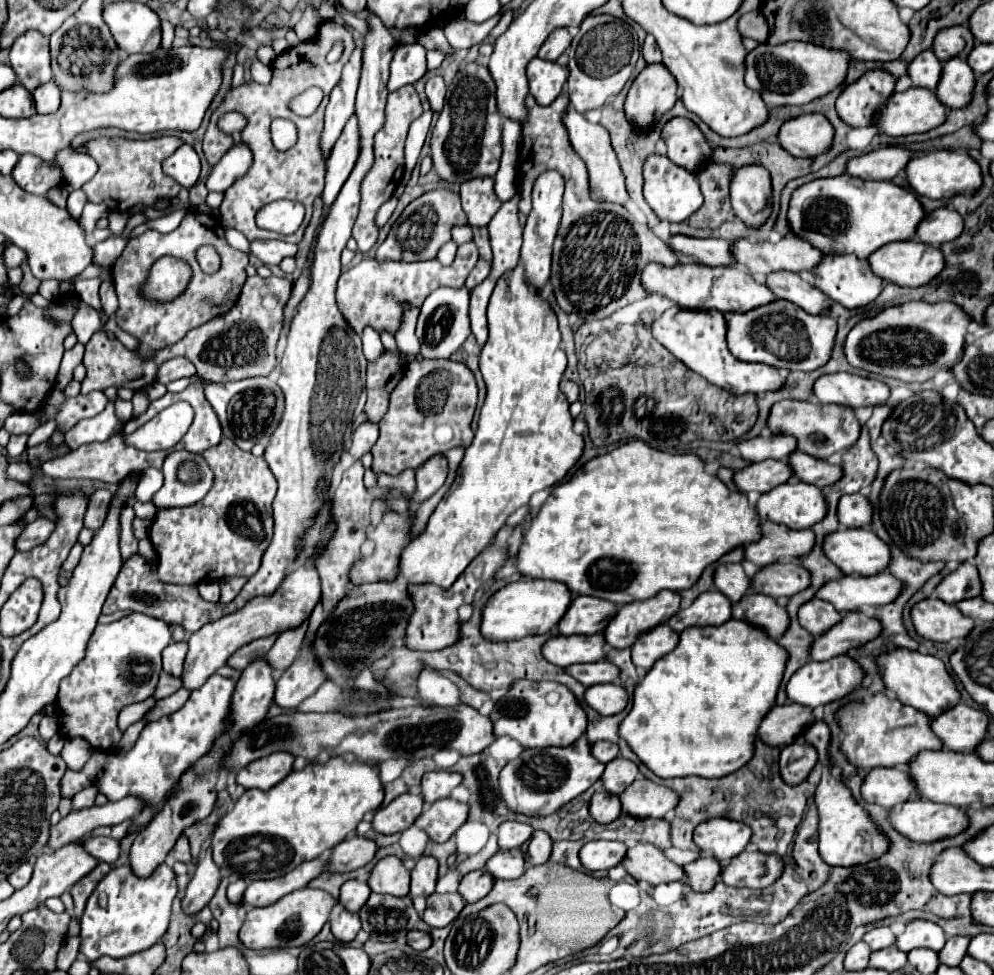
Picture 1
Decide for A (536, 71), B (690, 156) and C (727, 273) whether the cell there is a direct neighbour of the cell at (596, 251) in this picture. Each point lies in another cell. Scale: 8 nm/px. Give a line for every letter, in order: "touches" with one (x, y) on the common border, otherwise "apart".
A: touches (543, 104)
B: apart
C: touches (644, 267)

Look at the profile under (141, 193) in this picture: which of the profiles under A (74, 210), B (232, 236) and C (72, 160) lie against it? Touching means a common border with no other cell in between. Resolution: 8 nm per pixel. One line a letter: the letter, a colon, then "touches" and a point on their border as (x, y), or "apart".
A: touches (85, 194)
B: apart
C: touches (95, 172)

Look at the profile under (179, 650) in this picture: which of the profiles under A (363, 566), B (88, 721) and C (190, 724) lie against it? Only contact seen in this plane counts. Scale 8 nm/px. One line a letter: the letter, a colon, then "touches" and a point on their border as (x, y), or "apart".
A: apart
B: touches (161, 656)
C: apart

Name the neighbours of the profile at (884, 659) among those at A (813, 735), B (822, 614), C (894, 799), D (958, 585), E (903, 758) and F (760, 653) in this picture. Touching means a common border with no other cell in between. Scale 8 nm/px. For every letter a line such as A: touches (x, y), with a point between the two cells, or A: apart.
A: apart
B: apart
C: apart
D: apart
E: touches (914, 708)
F: apart

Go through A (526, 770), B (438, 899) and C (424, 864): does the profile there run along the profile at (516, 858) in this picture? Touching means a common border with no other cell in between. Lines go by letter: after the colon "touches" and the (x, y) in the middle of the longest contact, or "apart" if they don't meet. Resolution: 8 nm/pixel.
A: apart
B: apart
C: apart

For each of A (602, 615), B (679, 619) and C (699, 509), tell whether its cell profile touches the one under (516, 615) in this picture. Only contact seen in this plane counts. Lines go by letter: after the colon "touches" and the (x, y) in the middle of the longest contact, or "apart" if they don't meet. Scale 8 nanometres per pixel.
A: touches (564, 613)
B: apart
C: touches (551, 580)

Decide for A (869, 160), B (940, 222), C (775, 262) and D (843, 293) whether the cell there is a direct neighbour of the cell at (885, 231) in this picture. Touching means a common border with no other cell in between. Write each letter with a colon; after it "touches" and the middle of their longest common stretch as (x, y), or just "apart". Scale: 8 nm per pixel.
A: touches (867, 179)
B: touches (918, 224)
C: touches (808, 242)
D: touches (846, 253)

